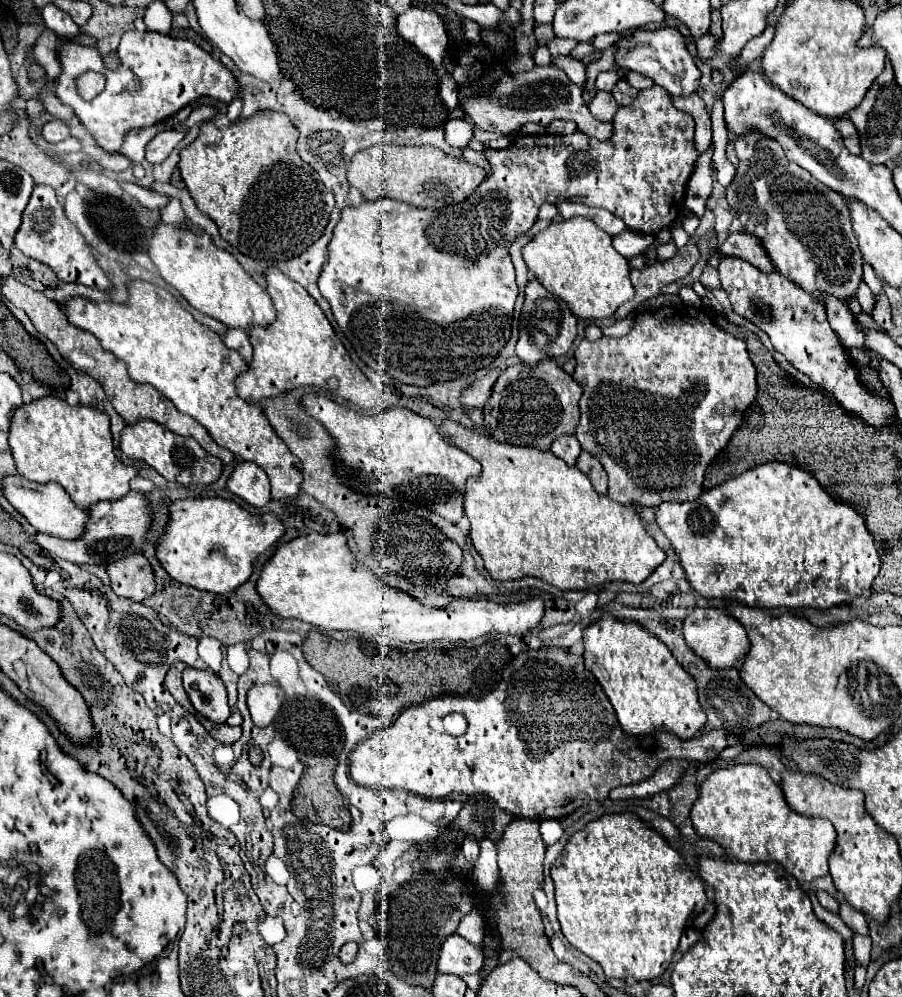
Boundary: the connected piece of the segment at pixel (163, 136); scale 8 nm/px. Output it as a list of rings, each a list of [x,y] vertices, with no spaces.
[[[164,131],[156,135],[146,147],[146,161],[152,165],[166,161],[172,149],[184,139],[184,135],[186,135],[184,131]]]

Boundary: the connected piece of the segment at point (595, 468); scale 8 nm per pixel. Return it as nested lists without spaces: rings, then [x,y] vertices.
[[[580,453],[578,461],[576,461],[576,467],[590,479],[592,487],[594,487],[600,495],[606,495],[606,489],[608,489],[606,473],[604,473],[604,467],[596,461],[596,457],[592,457],[590,453]]]

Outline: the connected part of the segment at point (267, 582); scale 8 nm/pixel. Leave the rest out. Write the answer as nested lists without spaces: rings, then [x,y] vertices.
[[[310,533],[280,545],[264,565],[256,589],[278,617],[296,617],[324,629],[384,635],[410,643],[430,643],[438,639],[470,641],[486,633],[522,637],[544,617],[542,597],[528,597],[526,601],[506,605],[486,599],[452,597],[448,605],[438,609],[422,605],[406,591],[386,587],[370,567],[356,559],[342,533]]]

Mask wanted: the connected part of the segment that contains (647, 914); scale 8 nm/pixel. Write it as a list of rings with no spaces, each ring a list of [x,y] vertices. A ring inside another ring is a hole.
[[[612,813],[590,821],[582,831],[574,833],[560,853],[560,859],[562,865],[552,867],[550,875],[556,885],[558,921],[568,943],[600,963],[606,977],[632,977],[636,981],[660,977],[670,965],[682,933],[702,913],[706,903],[702,879],[686,867],[680,853],[638,815]]]

